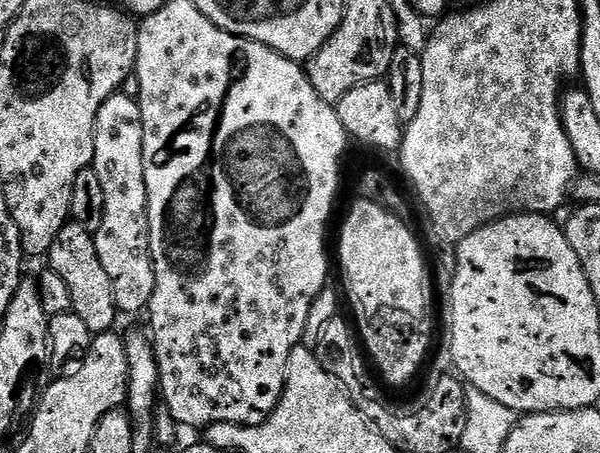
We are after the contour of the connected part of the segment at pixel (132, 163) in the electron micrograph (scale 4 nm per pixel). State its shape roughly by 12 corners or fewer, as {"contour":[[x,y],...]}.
{"contour":[[139,98],[98,109],[94,233],[117,312],[154,297]]}

